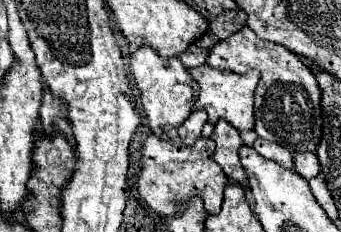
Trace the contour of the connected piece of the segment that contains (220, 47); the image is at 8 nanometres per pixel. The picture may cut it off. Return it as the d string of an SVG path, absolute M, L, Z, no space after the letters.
M244 25L232 33L232 37L218 41L208 55L206 65L224 67L234 73L246 73L248 69L260 71L258 95L254 95L254 131L258 137L280 143L290 149L290 153L316 151L316 145L322 137L322 119L320 119L320 89L308 69L308 65L294 55L292 51L256 37L256 33Z

